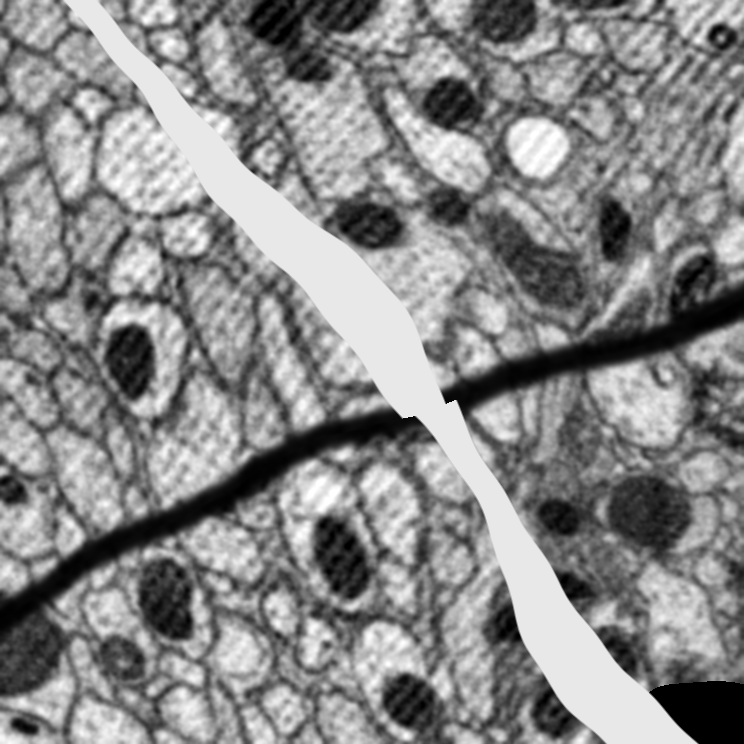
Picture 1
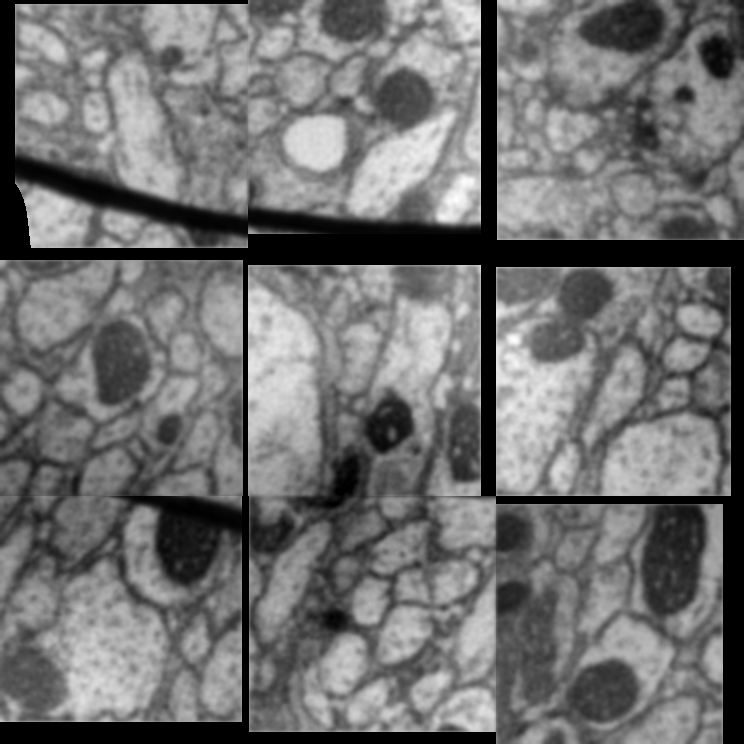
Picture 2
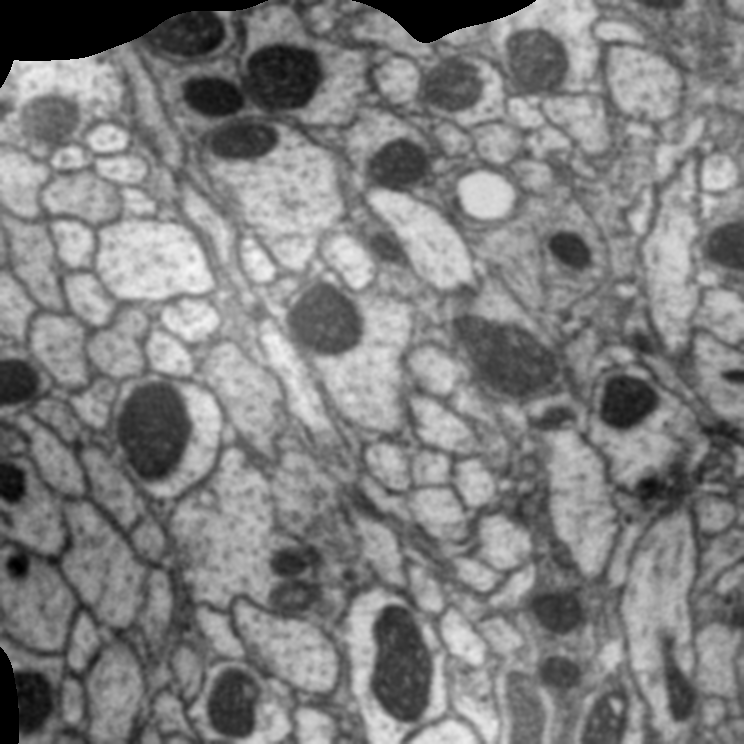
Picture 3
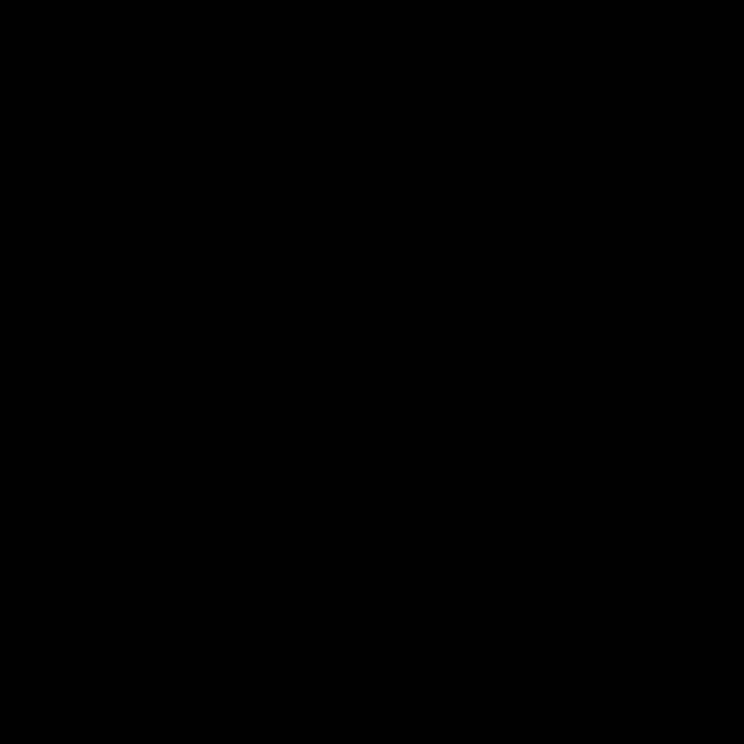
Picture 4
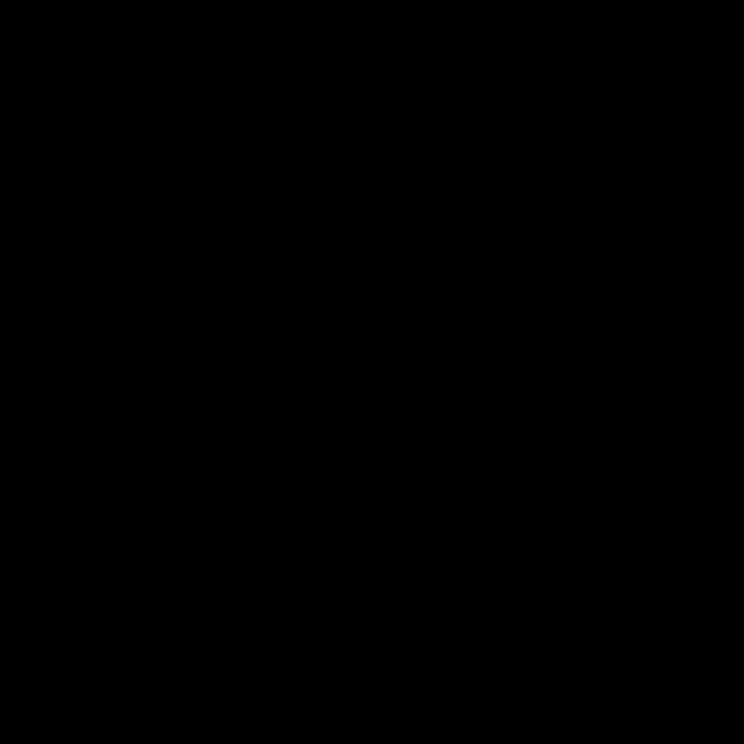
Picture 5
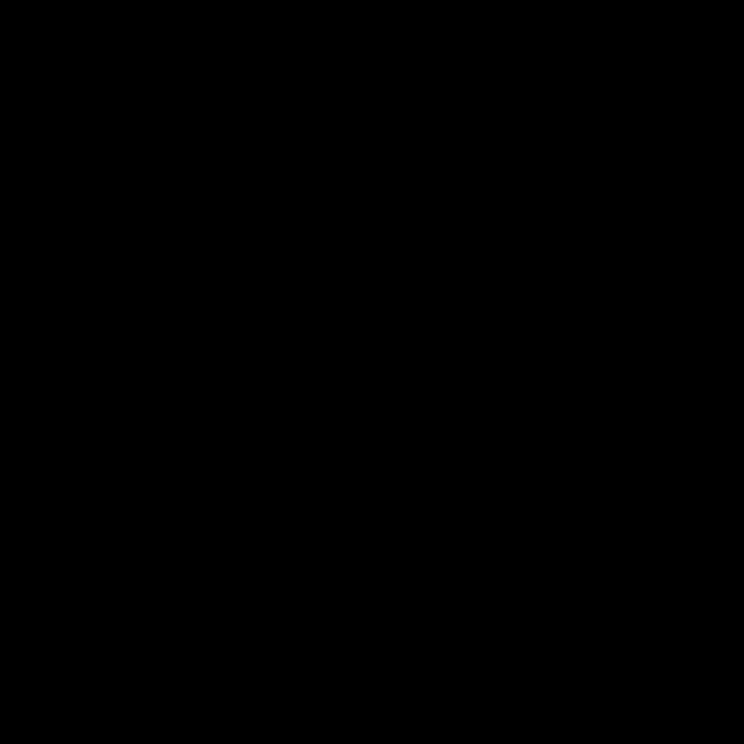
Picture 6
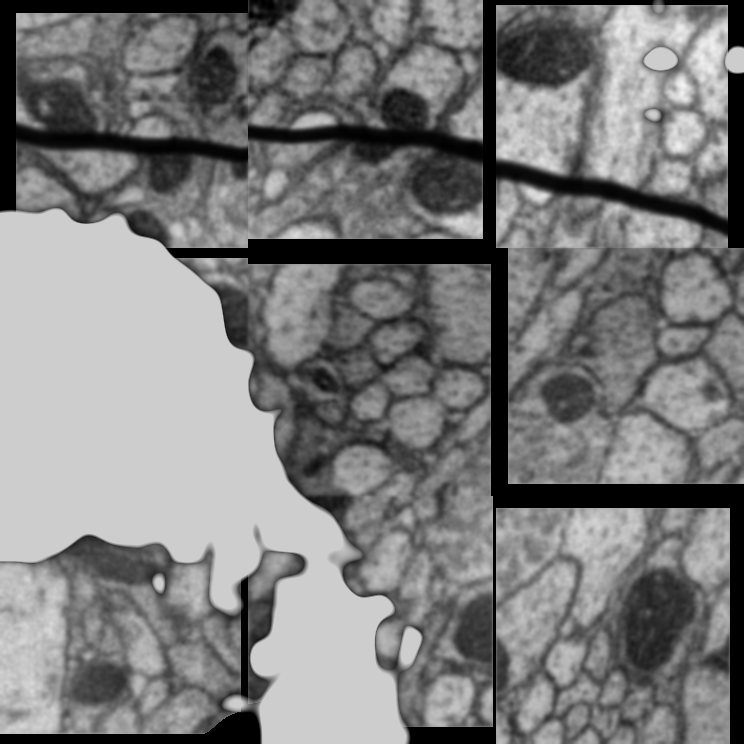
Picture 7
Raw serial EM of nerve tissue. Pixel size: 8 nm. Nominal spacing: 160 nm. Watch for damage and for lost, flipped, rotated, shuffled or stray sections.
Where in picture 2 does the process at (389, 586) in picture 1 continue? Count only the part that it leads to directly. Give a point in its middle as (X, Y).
(606, 594)

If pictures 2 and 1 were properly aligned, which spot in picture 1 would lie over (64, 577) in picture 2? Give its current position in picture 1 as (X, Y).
(244, 426)

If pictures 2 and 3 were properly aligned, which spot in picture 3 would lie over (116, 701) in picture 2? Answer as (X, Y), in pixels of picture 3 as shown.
(220, 573)

